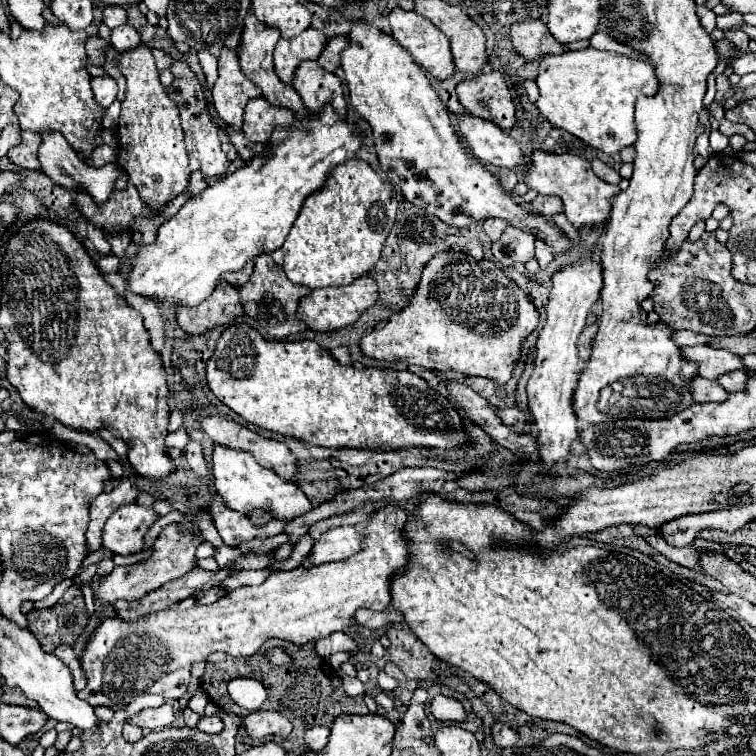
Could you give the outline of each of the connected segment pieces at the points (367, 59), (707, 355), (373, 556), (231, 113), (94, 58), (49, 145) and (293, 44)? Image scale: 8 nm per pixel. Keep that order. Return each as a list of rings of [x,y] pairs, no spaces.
[[[354,21],[350,27],[350,45],[342,51],[342,71],[350,89],[350,103],[360,113],[360,117],[370,123],[380,169],[386,173],[392,185],[396,185],[412,205],[424,209],[426,213],[442,219],[452,227],[466,227],[474,221],[484,221],[490,217],[504,219],[508,221],[508,225],[532,233],[536,239],[542,239],[550,247],[552,255],[568,253],[572,249],[572,243],[556,227],[556,223],[518,205],[514,197],[502,189],[500,181],[466,151],[456,131],[452,129],[448,107],[432,89],[424,69],[410,59],[410,53],[394,37],[378,31],[368,21]]]
[[[696,345],[696,347],[684,347],[682,355],[686,355],[688,361],[698,363],[698,373],[706,379],[718,379],[724,373],[742,369],[748,377],[754,375],[752,371],[748,371],[748,367],[744,365],[742,357],[724,351],[724,349],[714,349],[710,345]]]
[[[388,501],[388,507],[380,509],[370,517],[366,527],[366,537],[362,541],[362,551],[350,559],[336,563],[322,563],[322,567],[296,567],[292,571],[280,571],[266,577],[258,587],[240,587],[228,591],[214,605],[194,605],[188,611],[178,611],[176,607],[156,611],[138,621],[106,619],[88,641],[88,647],[82,653],[82,669],[86,671],[88,685],[78,692],[80,699],[96,705],[106,705],[114,711],[130,705],[134,697],[144,693],[162,695],[166,703],[180,699],[186,693],[190,681],[190,667],[196,661],[206,659],[214,651],[224,651],[232,657],[252,657],[268,639],[284,639],[294,645],[304,645],[312,639],[328,637],[336,631],[350,635],[356,641],[362,641],[354,613],[360,607],[382,611],[390,605],[390,583],[392,577],[408,567],[410,551],[404,537],[404,527],[408,523],[408,513]]]
[[[222,47],[218,59],[218,73],[220,77],[212,89],[212,105],[224,125],[240,131],[246,103],[262,97],[262,91],[242,73],[238,55],[226,47]]]
[[[88,37],[86,43],[86,53],[88,53],[88,61],[96,63],[96,65],[104,65],[106,63],[106,55],[104,55],[104,45],[106,41],[102,37]]]
[[[58,133],[42,135],[42,147],[40,147],[38,159],[40,159],[42,171],[50,177],[50,181],[54,185],[64,187],[68,191],[86,191],[98,205],[106,203],[106,199],[110,197],[110,193],[114,189],[114,181],[120,177],[120,169],[114,163],[108,163],[104,167],[86,165],[82,159],[78,159],[78,153],[70,147],[70,143],[66,143],[66,139],[62,139],[62,135],[58,135]]]
[[[308,29],[294,39],[280,39],[274,51],[274,69],[282,83],[292,83],[294,71],[302,61],[316,61],[326,47],[326,37],[318,29]]]

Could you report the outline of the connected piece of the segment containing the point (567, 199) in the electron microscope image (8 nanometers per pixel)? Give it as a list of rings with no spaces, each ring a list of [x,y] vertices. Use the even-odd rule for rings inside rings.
[[[532,153],[532,165],[526,175],[526,183],[538,191],[540,195],[554,195],[560,197],[564,203],[564,211],[568,221],[580,227],[604,227],[609,218],[610,202],[621,190],[618,186],[600,181],[590,167],[590,161],[572,155],[572,153]]]

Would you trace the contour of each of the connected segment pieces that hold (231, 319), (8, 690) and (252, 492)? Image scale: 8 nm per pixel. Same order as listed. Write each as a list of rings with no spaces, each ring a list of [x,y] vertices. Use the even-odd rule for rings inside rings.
[[[218,283],[214,293],[198,307],[178,307],[176,317],[188,335],[204,335],[214,327],[234,325],[244,315],[240,295],[230,283]]]
[[[4,687],[4,695],[2,695],[2,701],[4,703],[12,703],[12,705],[24,705],[24,707],[32,707],[36,709],[38,703],[26,699],[26,695],[22,695],[22,691],[18,689],[12,689],[12,687]]]
[[[216,445],[214,453],[212,453],[212,461],[214,461],[212,473],[214,473],[214,479],[216,479],[214,481],[216,489],[222,495],[226,507],[230,507],[232,511],[248,515],[250,511],[260,509],[260,511],[270,513],[274,519],[292,521],[294,517],[300,517],[300,515],[304,515],[312,509],[310,499],[304,495],[304,491],[296,483],[284,481],[274,471],[260,467],[250,453],[234,451],[234,449]]]

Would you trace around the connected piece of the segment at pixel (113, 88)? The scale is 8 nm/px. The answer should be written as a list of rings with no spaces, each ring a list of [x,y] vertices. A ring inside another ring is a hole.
[[[94,77],[92,79],[92,91],[96,95],[96,101],[102,107],[108,107],[114,103],[116,93],[118,93],[118,85],[112,77]]]

